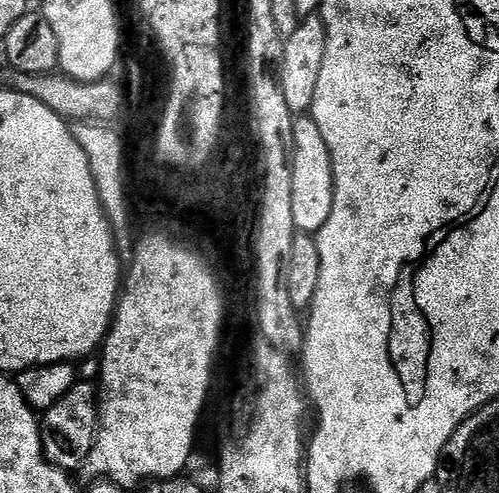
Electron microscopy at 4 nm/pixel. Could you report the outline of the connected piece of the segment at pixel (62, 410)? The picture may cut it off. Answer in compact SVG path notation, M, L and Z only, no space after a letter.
M79 381L67 395L60 397L52 409L44 412L42 427L42 451L50 463L61 467L67 473L85 468L88 457L98 440L98 430L102 424L102 401L97 382Z

